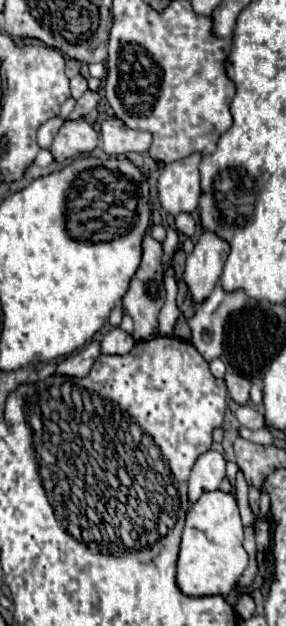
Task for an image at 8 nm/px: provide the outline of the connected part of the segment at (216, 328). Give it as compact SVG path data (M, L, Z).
M218 282L210 298L206 298L202 306L196 308L194 314L188 318L188 326L192 330L190 342L204 356L206 362L220 358L224 320L230 312L234 312L236 308L242 308L244 304L246 304L244 290L226 292Z

